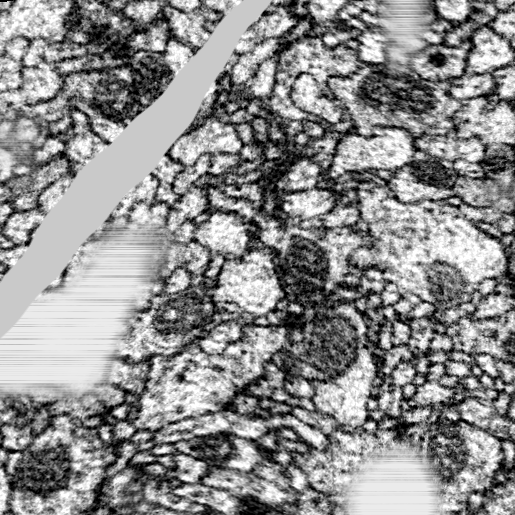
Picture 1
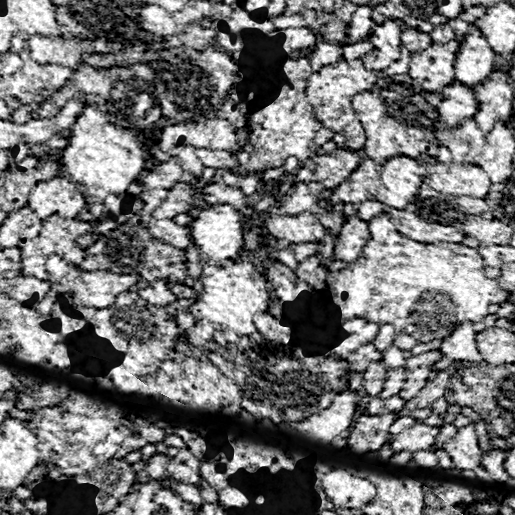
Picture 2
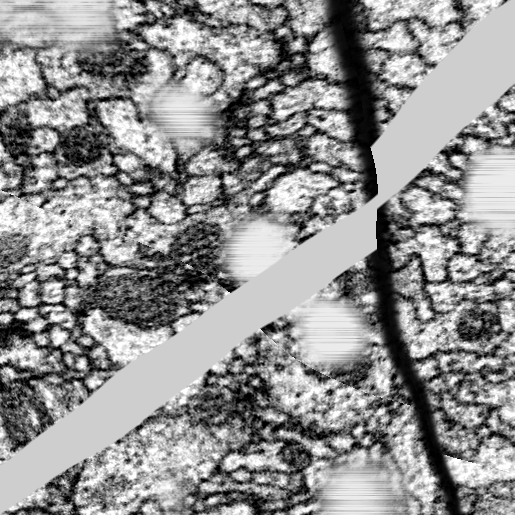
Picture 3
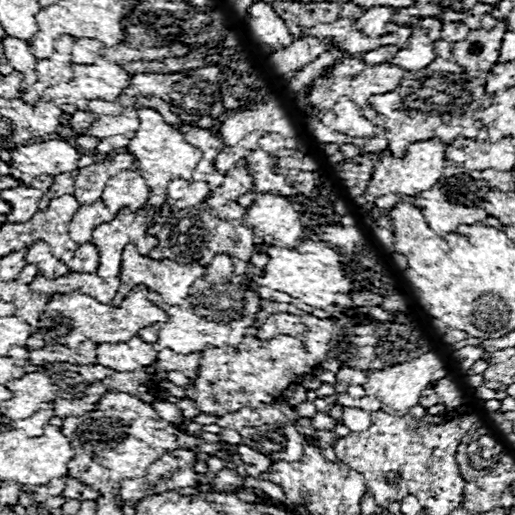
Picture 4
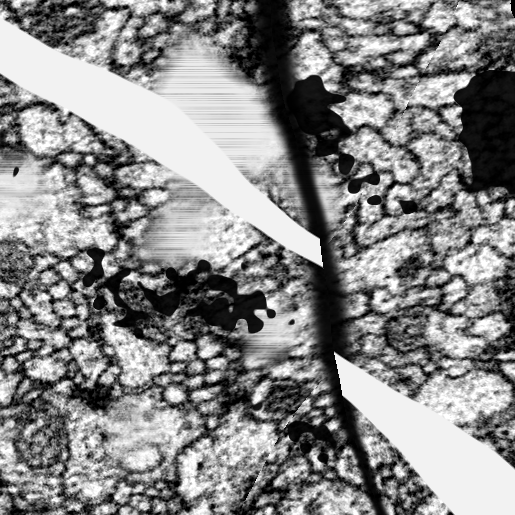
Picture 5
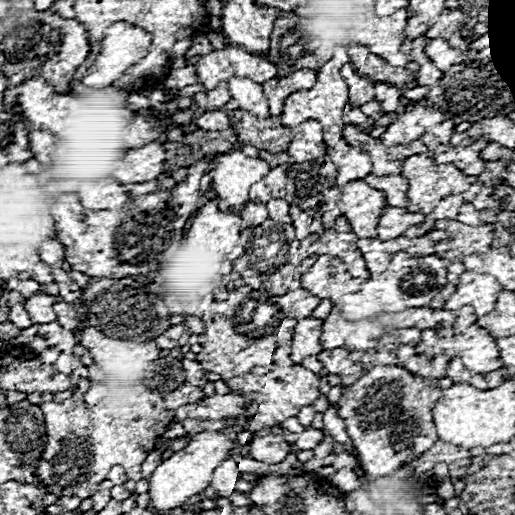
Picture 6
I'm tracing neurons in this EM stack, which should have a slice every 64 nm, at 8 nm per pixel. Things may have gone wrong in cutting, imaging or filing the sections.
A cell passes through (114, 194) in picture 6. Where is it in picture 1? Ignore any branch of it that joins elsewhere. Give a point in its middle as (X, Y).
(346, 214)

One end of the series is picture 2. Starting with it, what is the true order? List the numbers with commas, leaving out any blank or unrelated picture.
2, 5, 4, 1, 3, 6

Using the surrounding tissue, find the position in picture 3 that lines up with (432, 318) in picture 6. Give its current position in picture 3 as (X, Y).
(478, 363)

